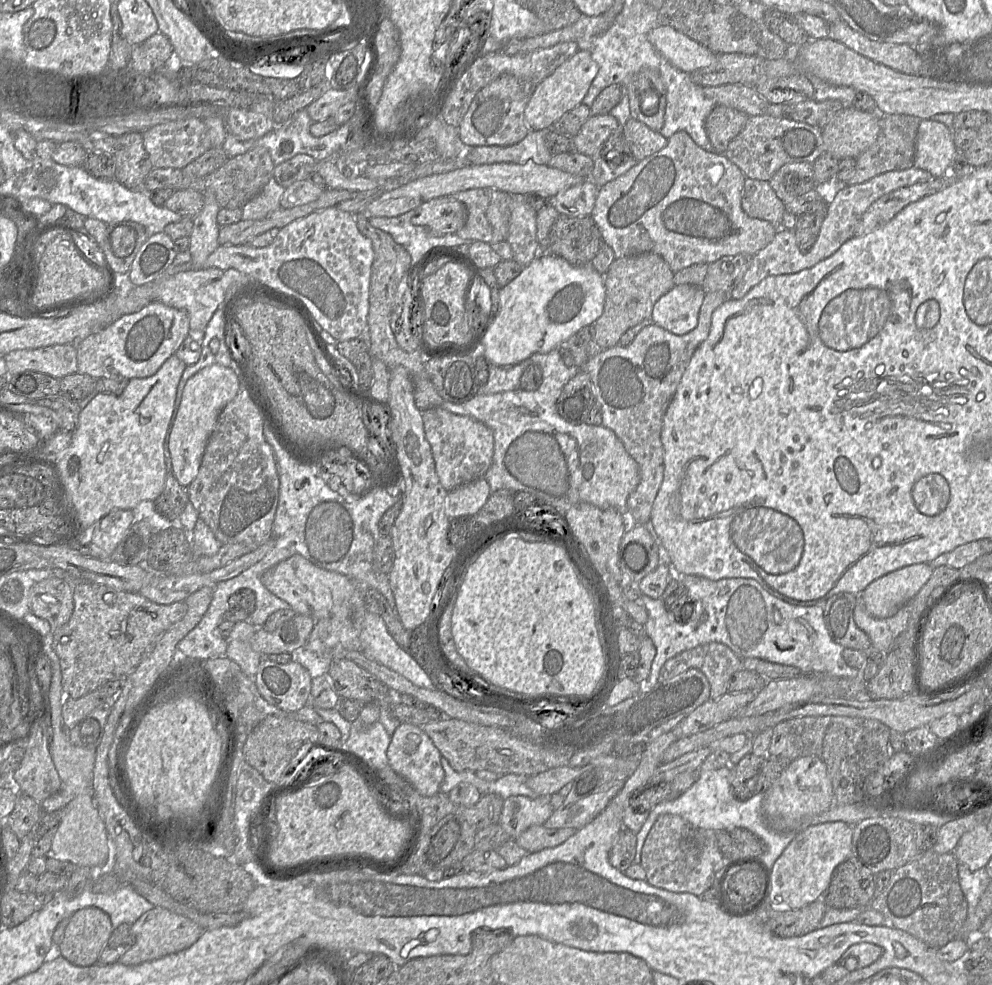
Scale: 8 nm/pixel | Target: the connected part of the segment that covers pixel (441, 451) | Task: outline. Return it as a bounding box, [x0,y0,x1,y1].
[422,407,494,492]

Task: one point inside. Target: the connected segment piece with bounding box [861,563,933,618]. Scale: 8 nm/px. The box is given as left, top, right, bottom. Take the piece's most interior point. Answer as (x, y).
(883, 597)

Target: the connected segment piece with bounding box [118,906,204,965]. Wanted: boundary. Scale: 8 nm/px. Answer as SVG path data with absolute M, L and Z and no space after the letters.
M155 906L131 925L135 943L118 962L124 965L139 965L180 952L193 945L200 938L203 931L204 929L192 920L168 909Z

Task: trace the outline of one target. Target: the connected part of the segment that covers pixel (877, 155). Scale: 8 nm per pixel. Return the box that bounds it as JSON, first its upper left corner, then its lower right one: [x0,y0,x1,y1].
[846,115,921,186]

